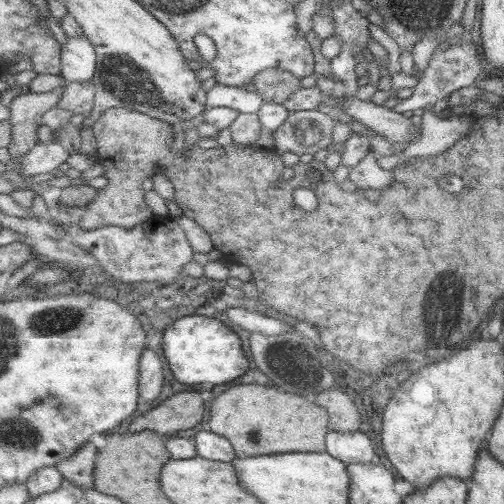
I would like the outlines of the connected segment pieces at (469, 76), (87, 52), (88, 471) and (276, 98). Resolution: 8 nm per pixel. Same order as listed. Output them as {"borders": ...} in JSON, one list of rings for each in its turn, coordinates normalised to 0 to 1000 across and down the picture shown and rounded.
{"borders":[[[[929,67],[907,89],[895,89],[883,95],[881,101],[867,101],[847,139],[831,155],[815,192],[810,196],[788,196],[788,206],[780,216],[794,224],[827,218],[827,214],[851,216],[859,206],[867,206],[867,200],[889,194],[897,183],[915,179],[915,175],[923,175],[925,171],[940,169],[952,155],[950,147],[954,147],[950,95],[938,83],[935,69]]],[[[169,69],[135,73],[123,87],[123,127],[133,163],[181,161],[196,139],[188,89]]],[[[171,881],[157,889],[147,907],[117,915],[113,929],[123,937],[127,952],[137,952],[153,964],[188,968],[188,923],[196,895],[188,881]]],[[[546,133],[520,139],[500,163],[526,202],[567,206],[583,183],[597,175],[597,157],[577,141]]]]}

